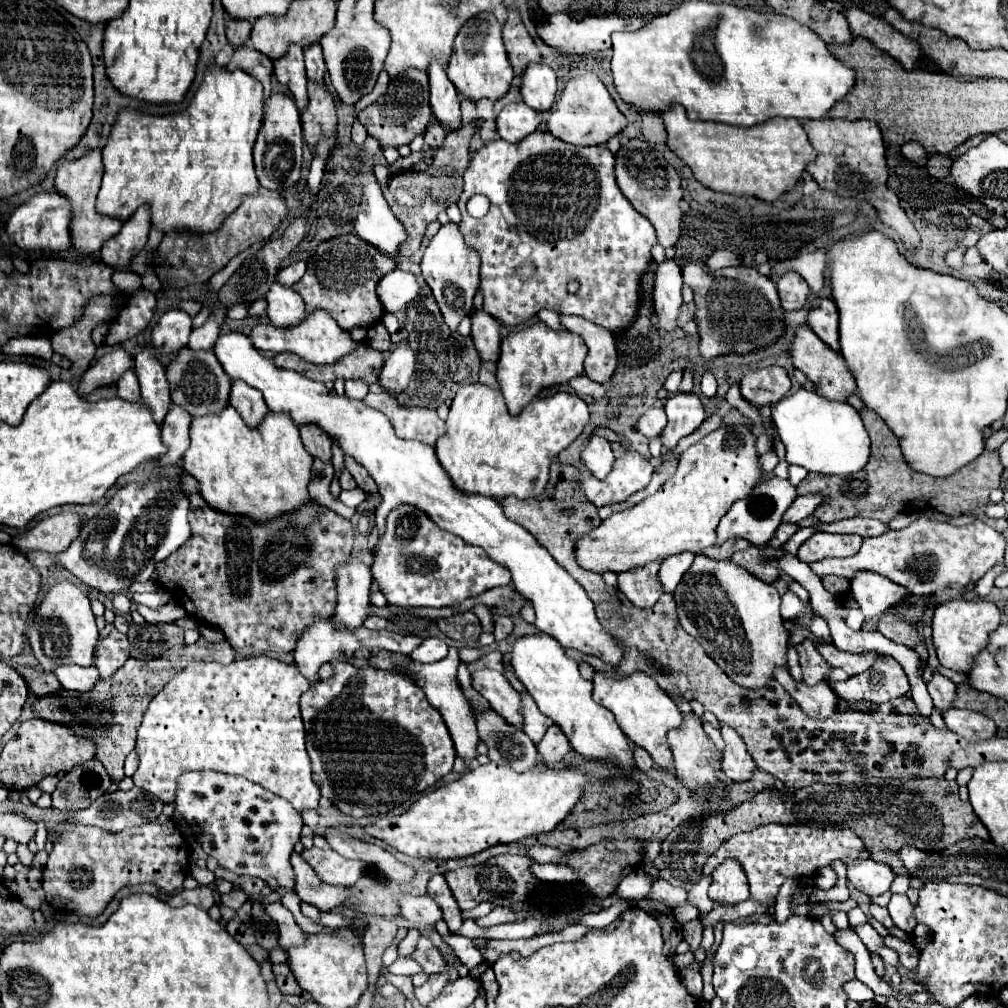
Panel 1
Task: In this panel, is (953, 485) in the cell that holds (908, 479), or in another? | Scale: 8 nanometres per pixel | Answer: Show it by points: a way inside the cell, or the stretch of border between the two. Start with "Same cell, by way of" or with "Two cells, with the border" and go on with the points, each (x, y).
Same cell, by way of (907, 481)

